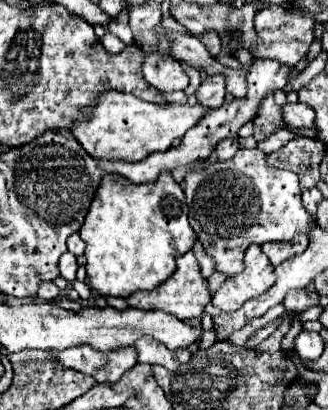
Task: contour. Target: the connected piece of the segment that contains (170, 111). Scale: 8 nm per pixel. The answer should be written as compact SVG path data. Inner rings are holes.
M109 90L109 92L99 94L87 120L77 120L73 124L71 134L85 148L85 152L97 160L139 162L139 160L145 160L153 152L169 150L175 138L181 138L189 128L193 128L201 120L203 112L207 112L207 108L203 108L201 104L157 106L157 104L139 100L137 96Z

